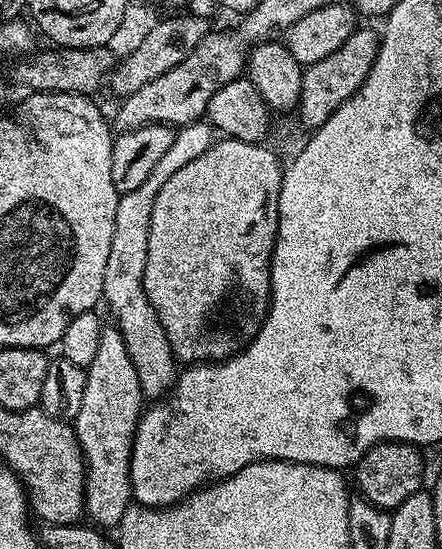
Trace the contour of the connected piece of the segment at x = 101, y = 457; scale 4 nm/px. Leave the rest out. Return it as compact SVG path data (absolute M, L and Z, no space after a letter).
M103 324L100 347L85 370L84 399L80 403L80 415L72 422L86 460L84 513L87 518L91 517L89 520L95 526L110 531L124 519L124 511L132 503L134 488L130 482L130 464L138 420L144 412L140 379L136 379L136 367L132 367L128 347L124 347L124 335L120 335L117 324Z

